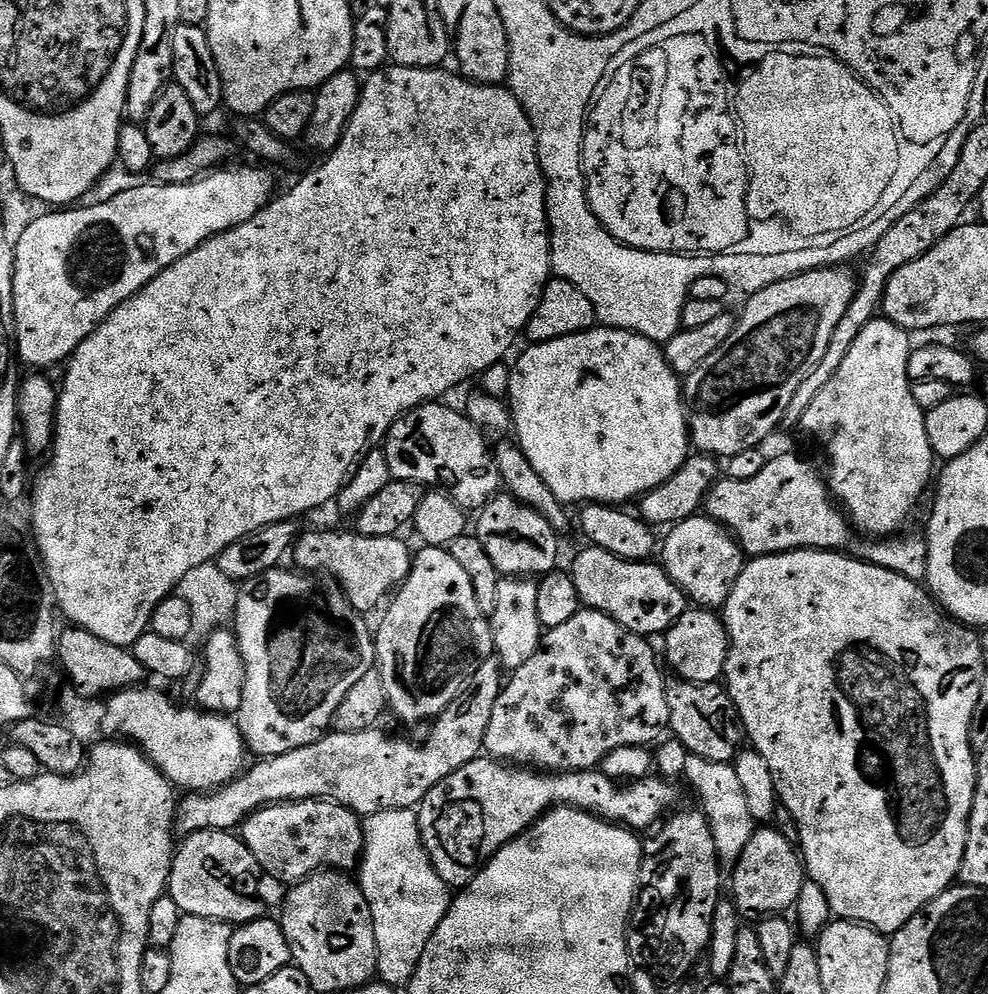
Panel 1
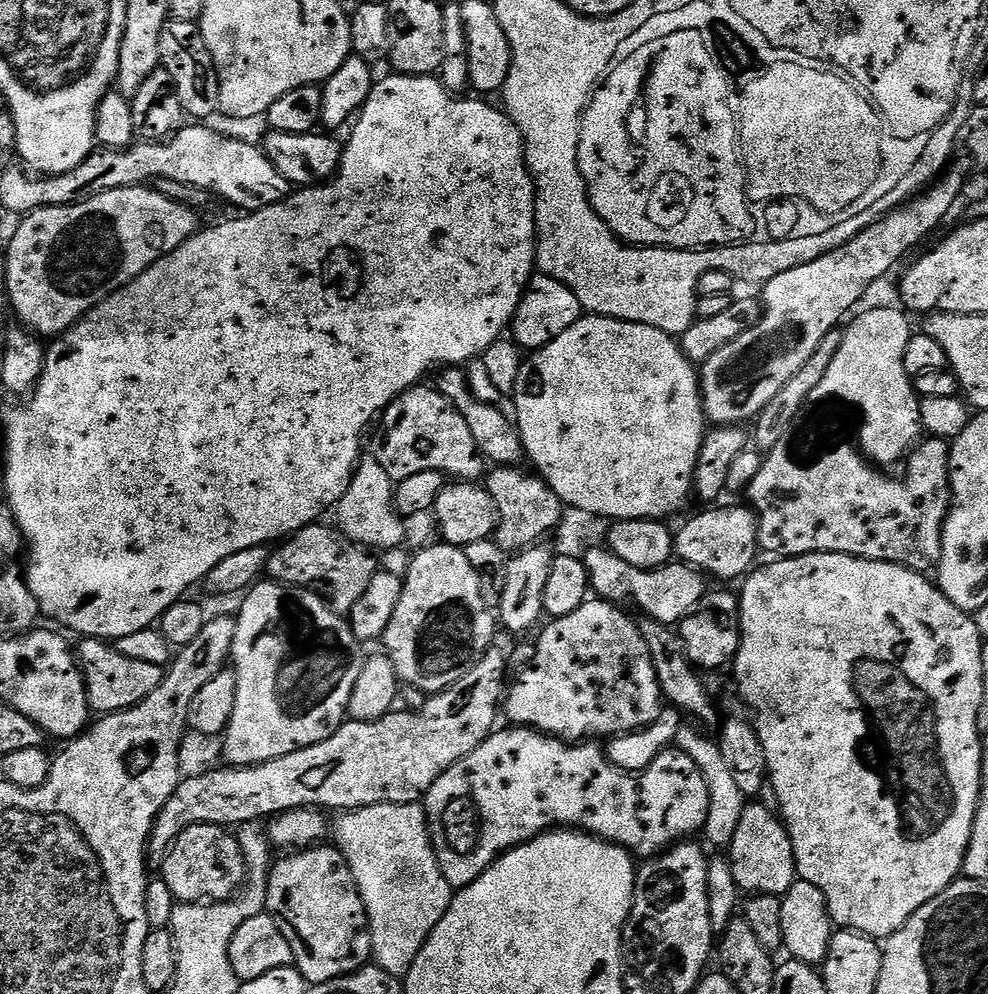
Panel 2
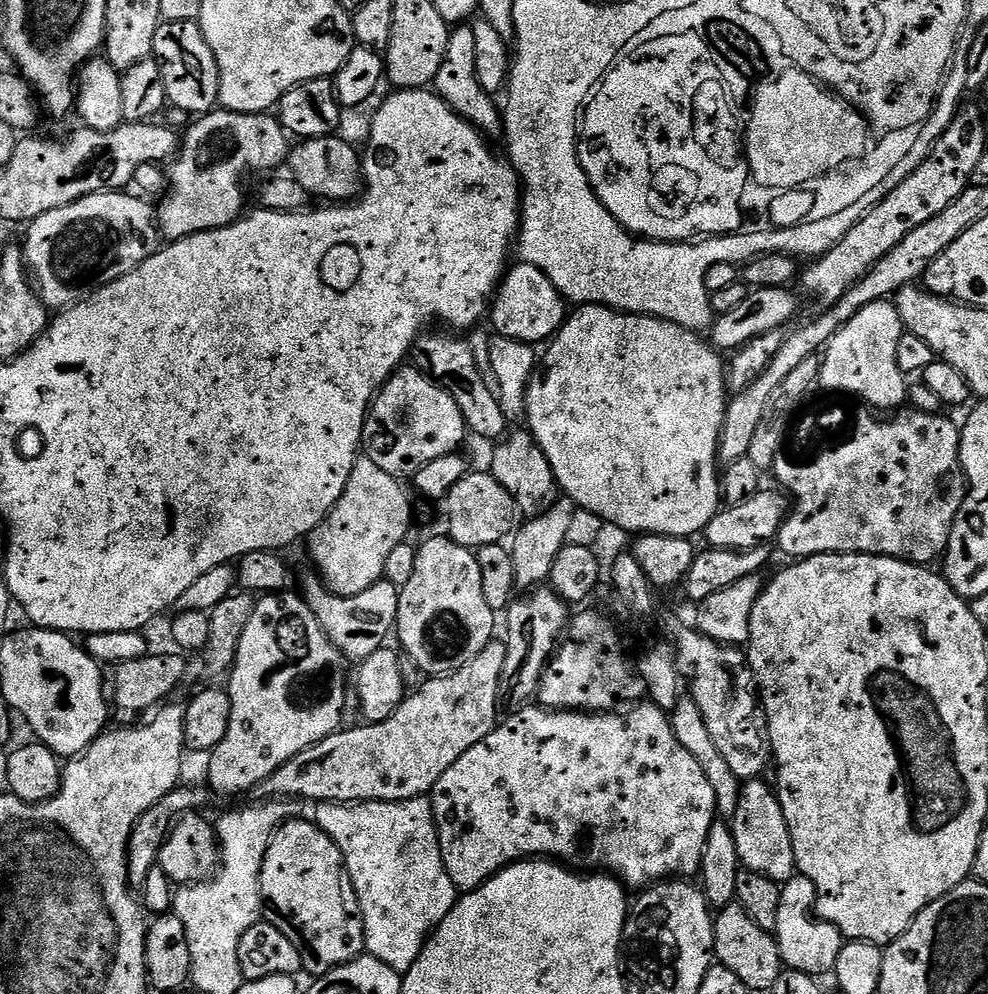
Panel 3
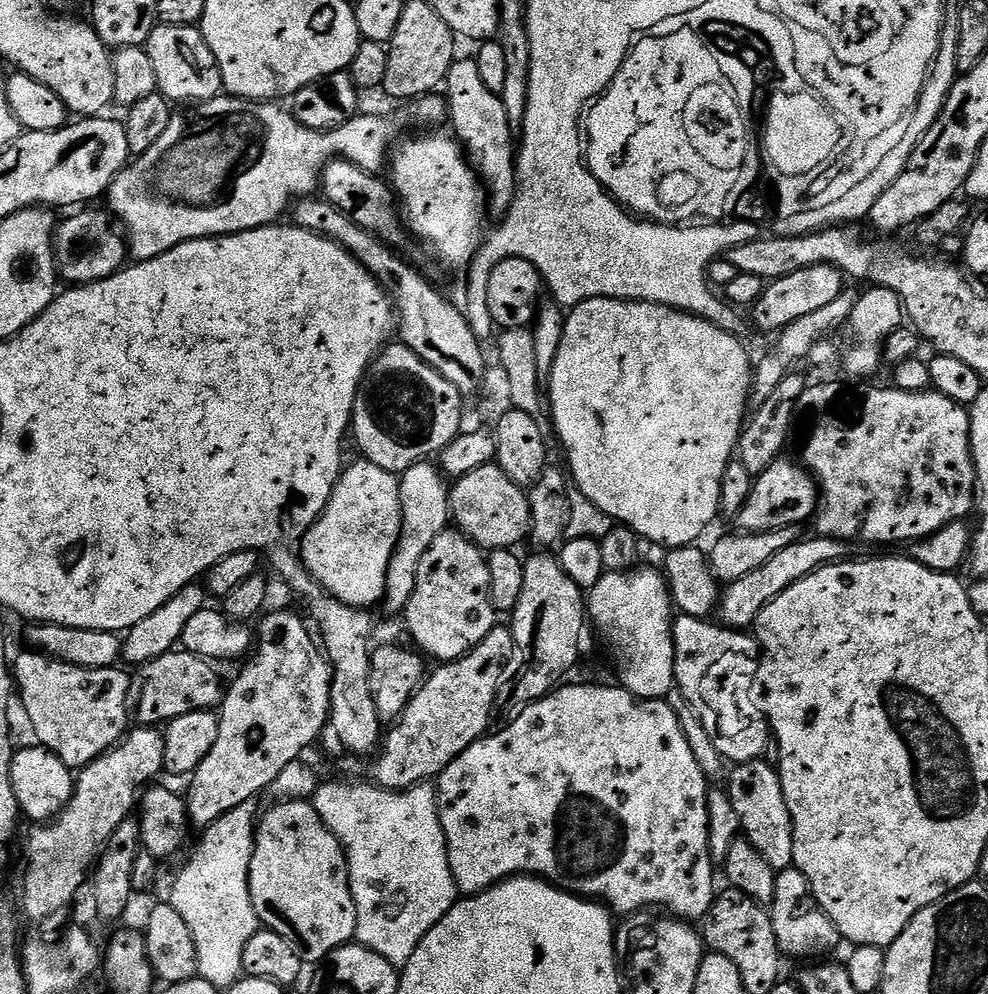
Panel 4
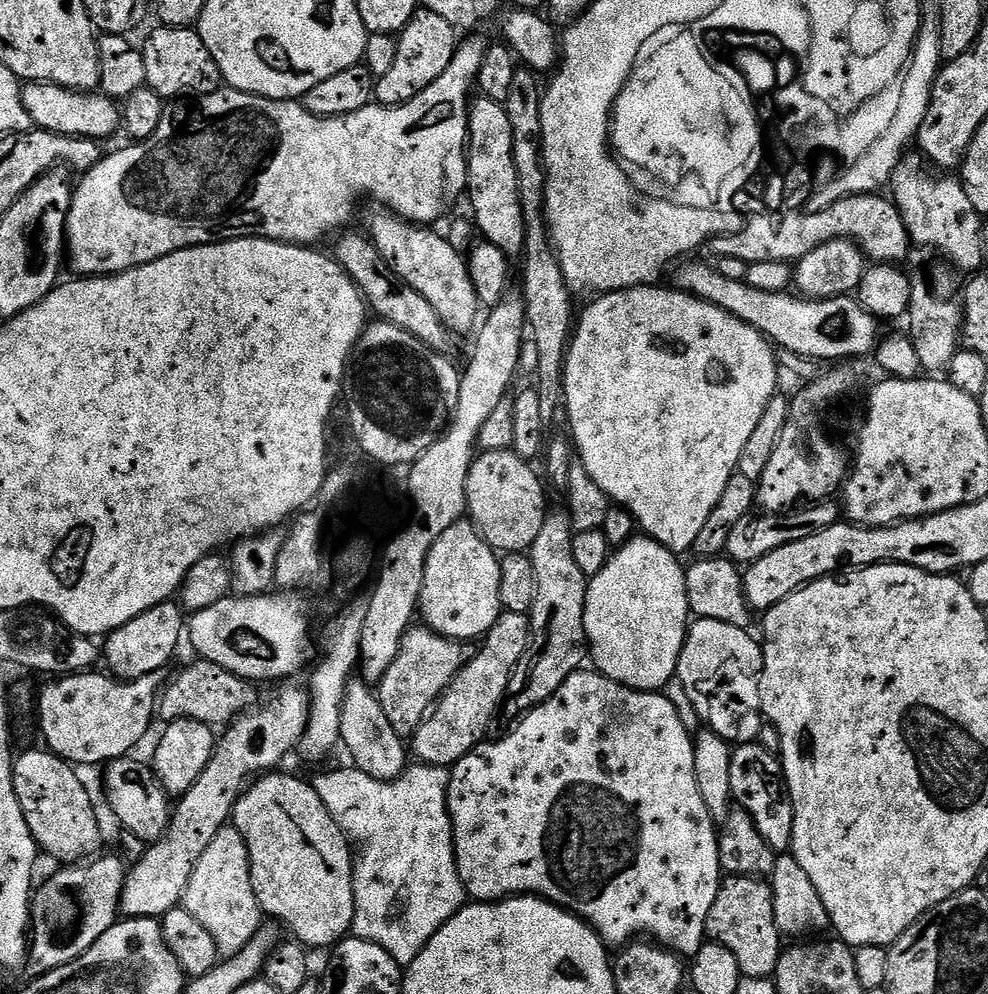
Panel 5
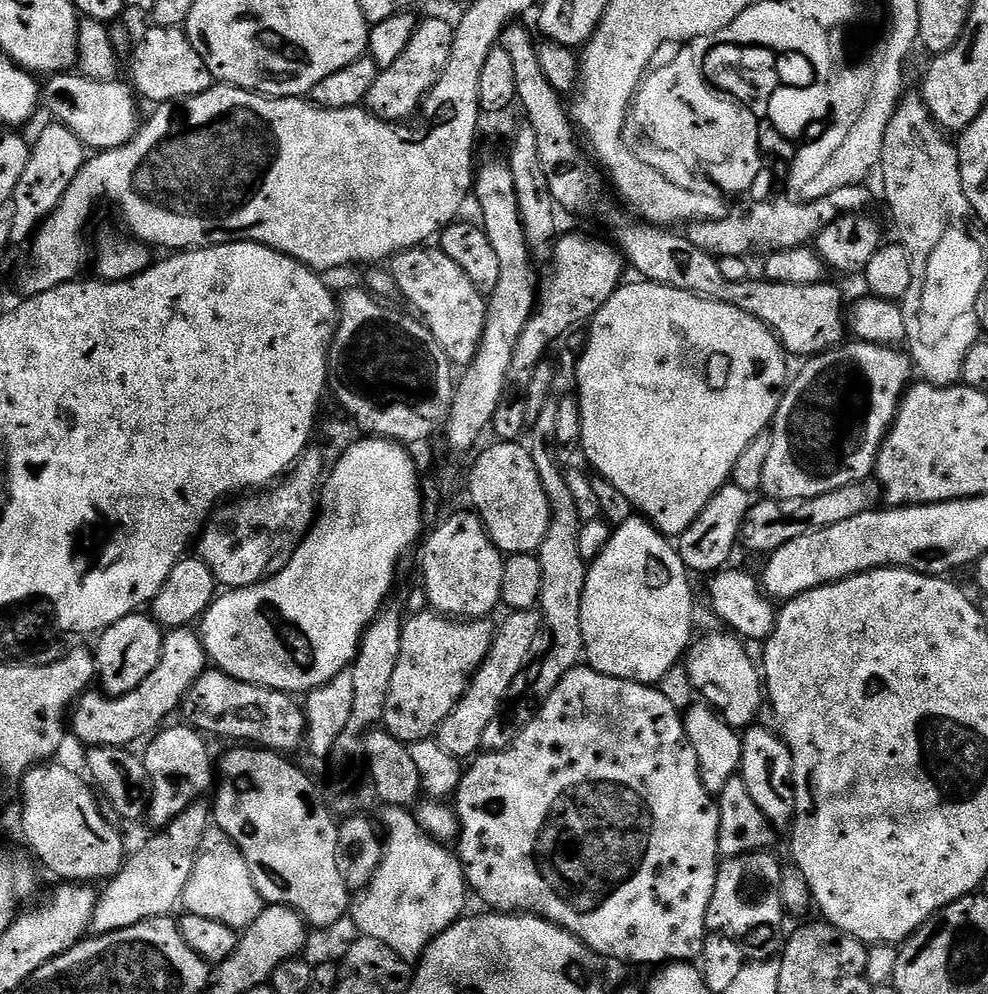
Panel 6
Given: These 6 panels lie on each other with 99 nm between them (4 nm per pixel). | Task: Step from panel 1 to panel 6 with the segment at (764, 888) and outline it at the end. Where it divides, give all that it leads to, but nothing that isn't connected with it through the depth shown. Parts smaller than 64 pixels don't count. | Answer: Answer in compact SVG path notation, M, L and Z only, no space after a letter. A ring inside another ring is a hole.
M752 726L743 733L740 745L742 758L738 774L742 782L746 782L746 790L750 790L754 802L758 802L758 806L764 811L773 828L791 829L792 821L796 818L796 791L792 785L794 762L783 735Z

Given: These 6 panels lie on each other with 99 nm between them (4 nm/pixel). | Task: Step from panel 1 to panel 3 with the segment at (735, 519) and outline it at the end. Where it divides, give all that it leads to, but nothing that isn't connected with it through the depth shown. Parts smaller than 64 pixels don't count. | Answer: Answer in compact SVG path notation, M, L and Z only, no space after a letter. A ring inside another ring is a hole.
M904 411L889 415L892 416L889 420L880 420L876 414L868 420L860 420L856 436L852 436L840 452L828 452L828 456L824 456L820 464L812 464L812 468L796 468L796 464L776 460L774 477L781 484L779 487L794 501L784 517L778 537L781 550L792 556L788 558L854 552L862 556L889 556L928 566L933 563L931 560L939 561L948 551L948 539L966 491L964 471L960 465L961 425L947 420L944 414Z

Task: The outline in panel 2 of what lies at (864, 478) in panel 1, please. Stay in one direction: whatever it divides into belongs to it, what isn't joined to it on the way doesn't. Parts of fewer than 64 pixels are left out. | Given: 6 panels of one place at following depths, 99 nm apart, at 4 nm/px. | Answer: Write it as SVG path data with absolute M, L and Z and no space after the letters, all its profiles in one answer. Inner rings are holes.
M899 307L896 308L872 308L862 313L849 328L845 327L834 362L830 362L822 382L818 382L808 395L812 402L845 400L864 415L858 448L876 466L899 465L922 436L921 397L917 396L913 377L906 374L904 365L906 346L914 328L907 320L909 317Z

